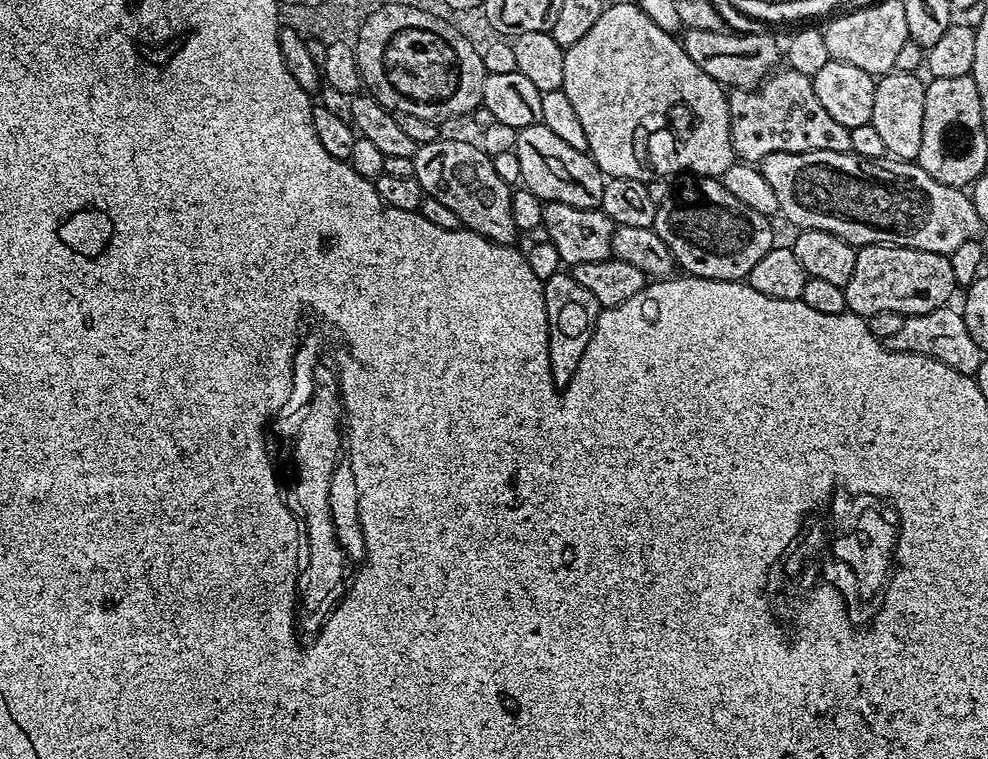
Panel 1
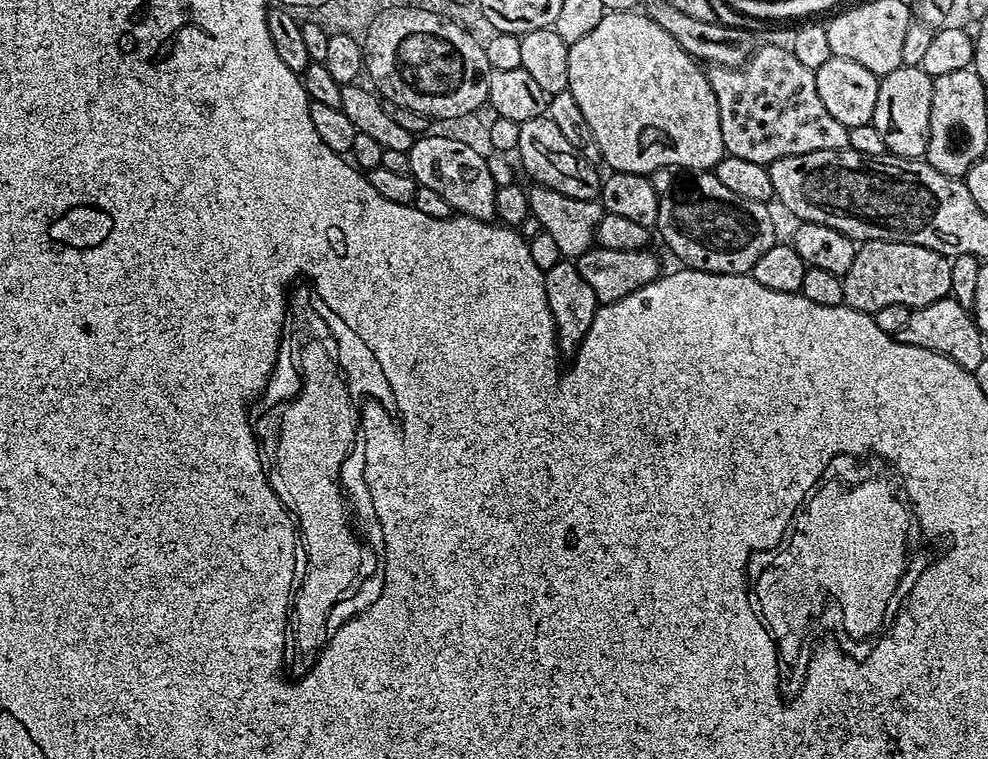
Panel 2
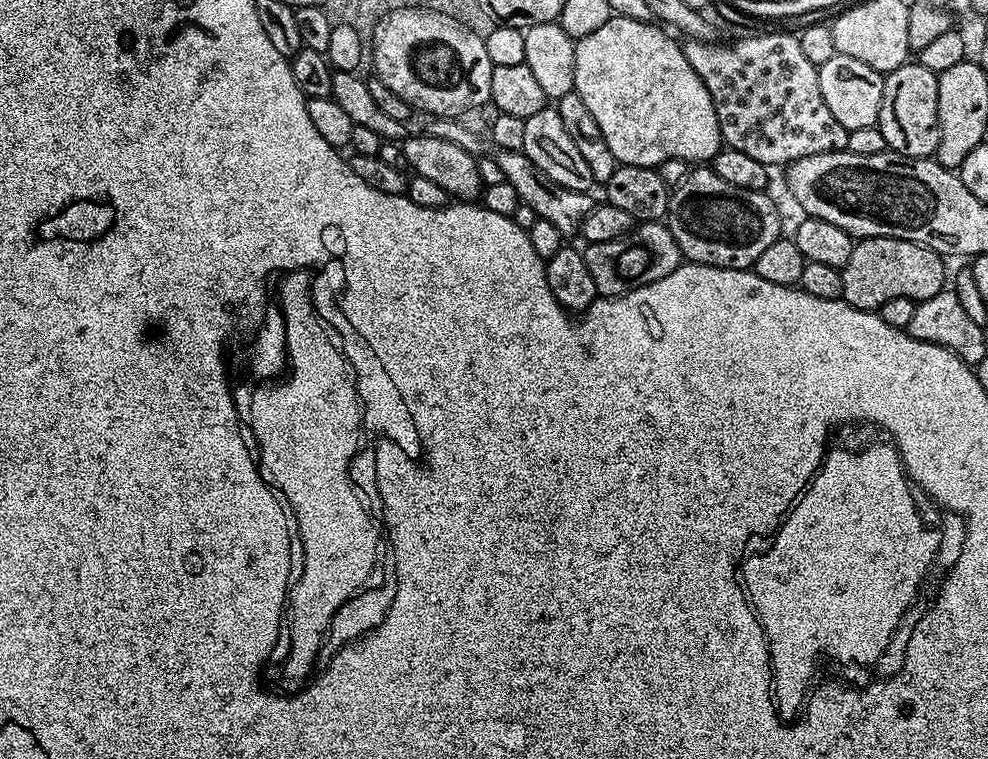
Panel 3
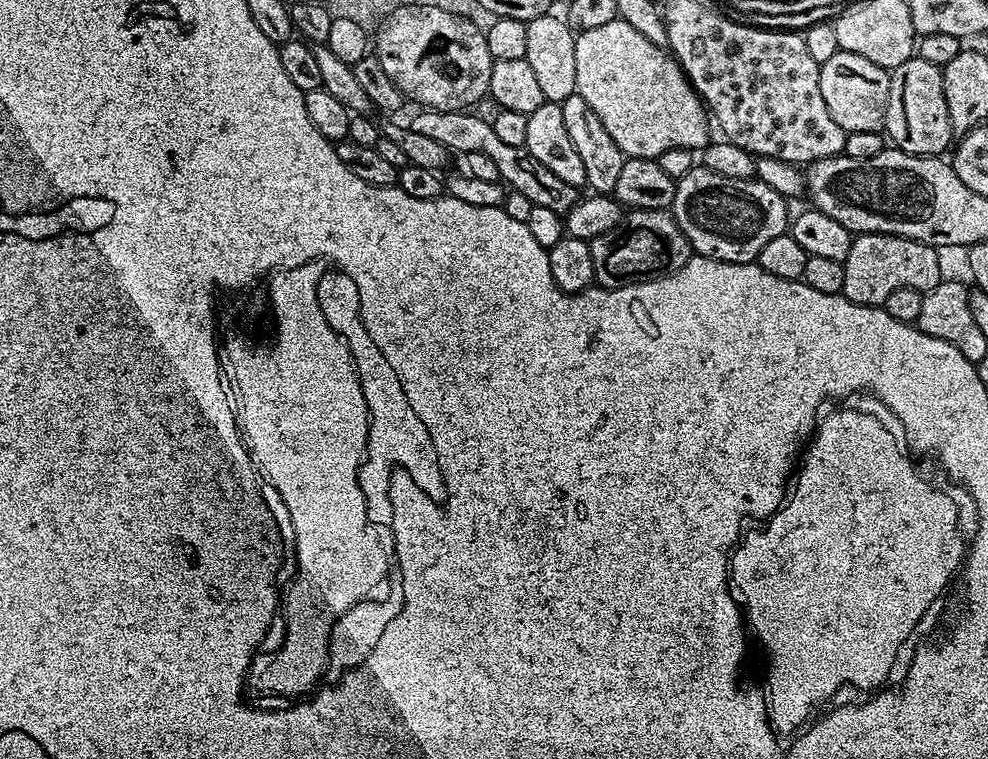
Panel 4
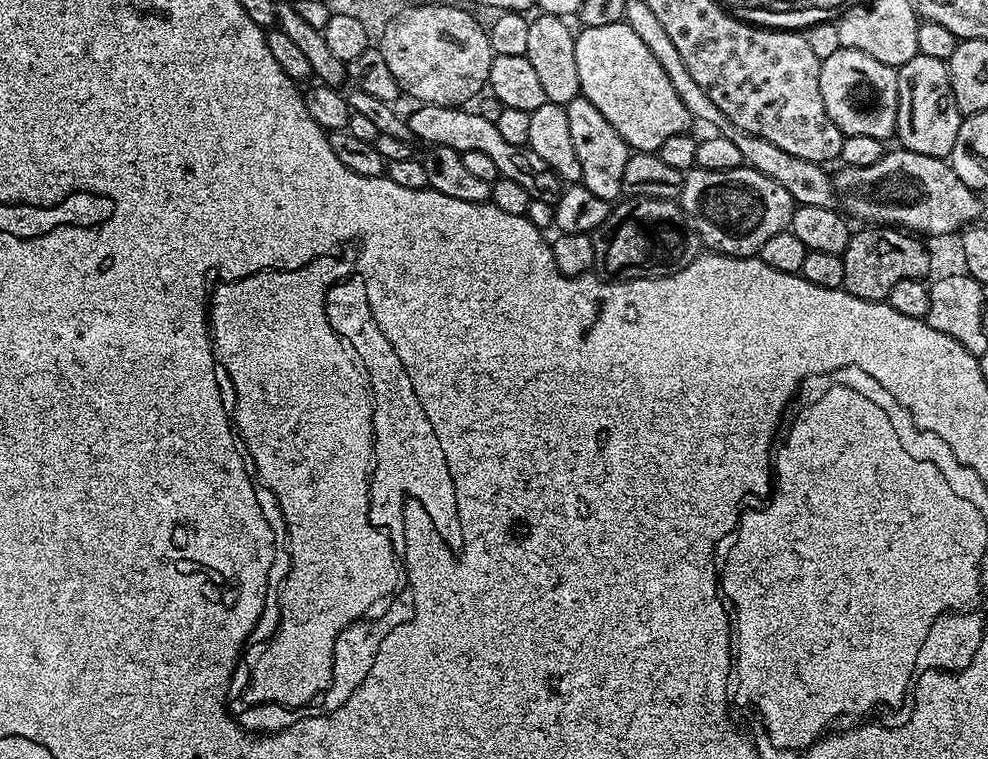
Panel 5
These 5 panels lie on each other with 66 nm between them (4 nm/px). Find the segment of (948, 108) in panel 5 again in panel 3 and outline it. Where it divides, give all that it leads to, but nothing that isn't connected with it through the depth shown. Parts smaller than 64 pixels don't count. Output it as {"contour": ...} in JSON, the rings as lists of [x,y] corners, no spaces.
{"contour":[[[909,62],[898,66],[898,70],[884,76],[884,89],[882,90],[882,110],[880,123],[882,138],[886,138],[888,148],[897,152],[899,156],[913,156],[919,160],[935,157],[938,150],[938,75],[926,70],[919,62]]]}

